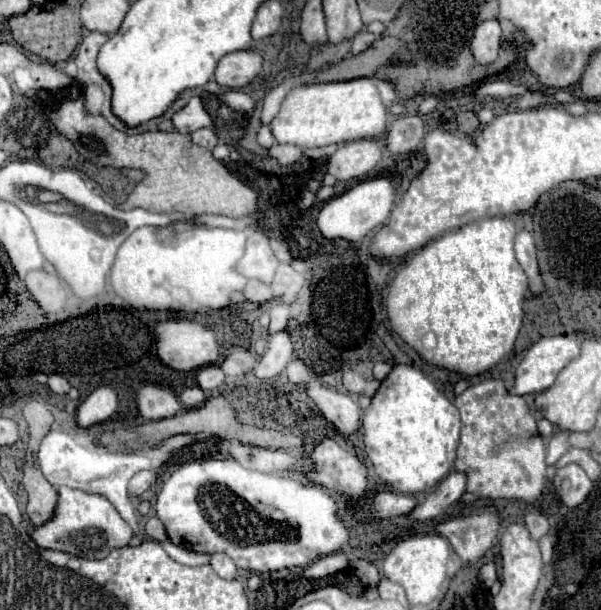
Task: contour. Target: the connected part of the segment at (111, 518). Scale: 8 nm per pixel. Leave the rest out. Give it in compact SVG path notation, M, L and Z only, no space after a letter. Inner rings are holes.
M61 486L55 516L47 524L43 524L39 528L31 528L31 538L41 548L61 550L61 552L69 552L69 554L75 554L75 556L85 556L85 558L99 560L99 558L105 558L113 548L127 546L133 538L133 530L105 496ZM91 532L99 532L105 538L81 538L81 536L89 536Z

